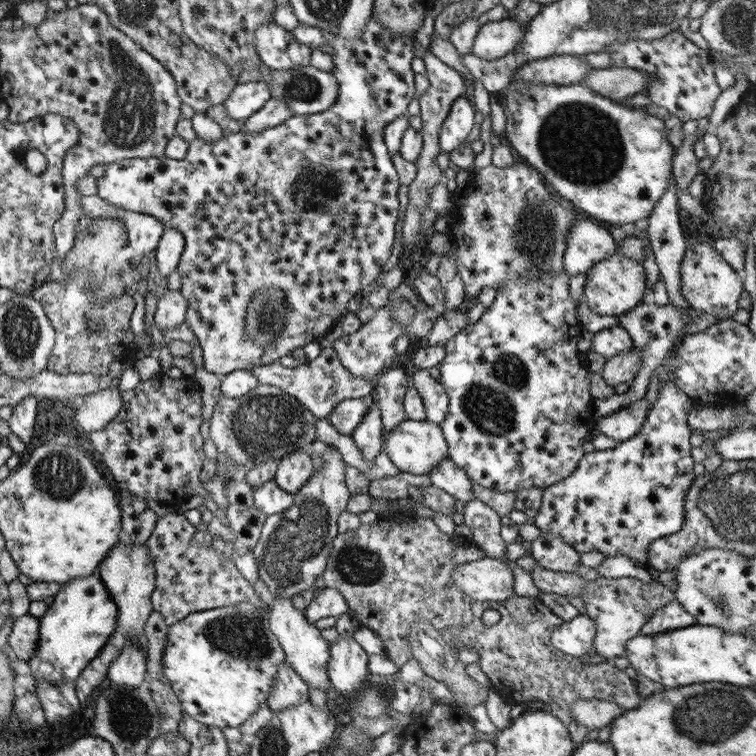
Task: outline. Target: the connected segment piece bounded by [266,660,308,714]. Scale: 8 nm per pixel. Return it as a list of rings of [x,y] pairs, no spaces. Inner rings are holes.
[[[285,660],[281,661],[273,689],[266,698],[267,707],[271,713],[277,713],[287,707],[301,705],[308,698],[307,685],[301,681],[301,677],[287,667]]]

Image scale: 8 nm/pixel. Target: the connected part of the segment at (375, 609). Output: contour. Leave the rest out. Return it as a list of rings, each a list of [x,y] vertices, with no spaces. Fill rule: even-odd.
[[[415,514],[403,516],[399,522],[391,522],[378,518],[373,525],[359,525],[357,530],[337,533],[331,541],[331,548],[326,558],[326,565],[311,588],[301,592],[301,596],[295,596],[293,606],[299,610],[305,610],[311,600],[314,588],[335,588],[344,596],[348,610],[353,612],[358,624],[372,630],[383,643],[385,655],[389,661],[399,670],[412,659],[409,644],[407,644],[408,628],[415,624],[415,620],[425,618],[434,622],[437,629],[451,625],[468,625],[473,616],[470,609],[471,599],[456,587],[451,587],[451,571],[460,564],[485,557],[483,551],[471,540],[456,535],[441,532],[430,518],[418,517]]]

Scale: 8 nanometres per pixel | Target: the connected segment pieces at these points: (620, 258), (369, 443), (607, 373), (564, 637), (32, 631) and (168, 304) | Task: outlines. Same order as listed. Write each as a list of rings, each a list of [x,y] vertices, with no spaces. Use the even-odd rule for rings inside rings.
[[[614,252],[605,260],[595,263],[589,270],[586,270],[585,276],[582,301],[593,314],[613,317],[625,314],[641,303],[643,295],[646,294],[644,267],[641,263],[621,253]]]
[[[366,400],[368,409],[361,422],[351,431],[350,438],[365,460],[374,460],[382,451],[383,438],[377,401]]]
[[[633,349],[615,353],[615,356],[608,358],[601,370],[601,378],[613,391],[613,387],[621,382],[629,382],[638,371],[641,361],[638,352]]]
[[[577,615],[562,623],[551,632],[551,645],[560,652],[573,657],[593,655],[594,622],[585,615]]]
[[[31,615],[13,618],[7,644],[17,660],[29,662],[37,650],[38,619]]]
[[[179,289],[166,290],[161,297],[157,299],[157,308],[153,314],[153,322],[161,333],[167,332],[181,324],[187,308],[187,302]]]

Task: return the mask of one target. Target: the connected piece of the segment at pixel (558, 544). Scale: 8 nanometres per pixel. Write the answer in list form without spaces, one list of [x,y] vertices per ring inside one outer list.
[[[541,532],[530,542],[529,555],[545,570],[571,572],[579,568],[580,553],[550,532]]]

